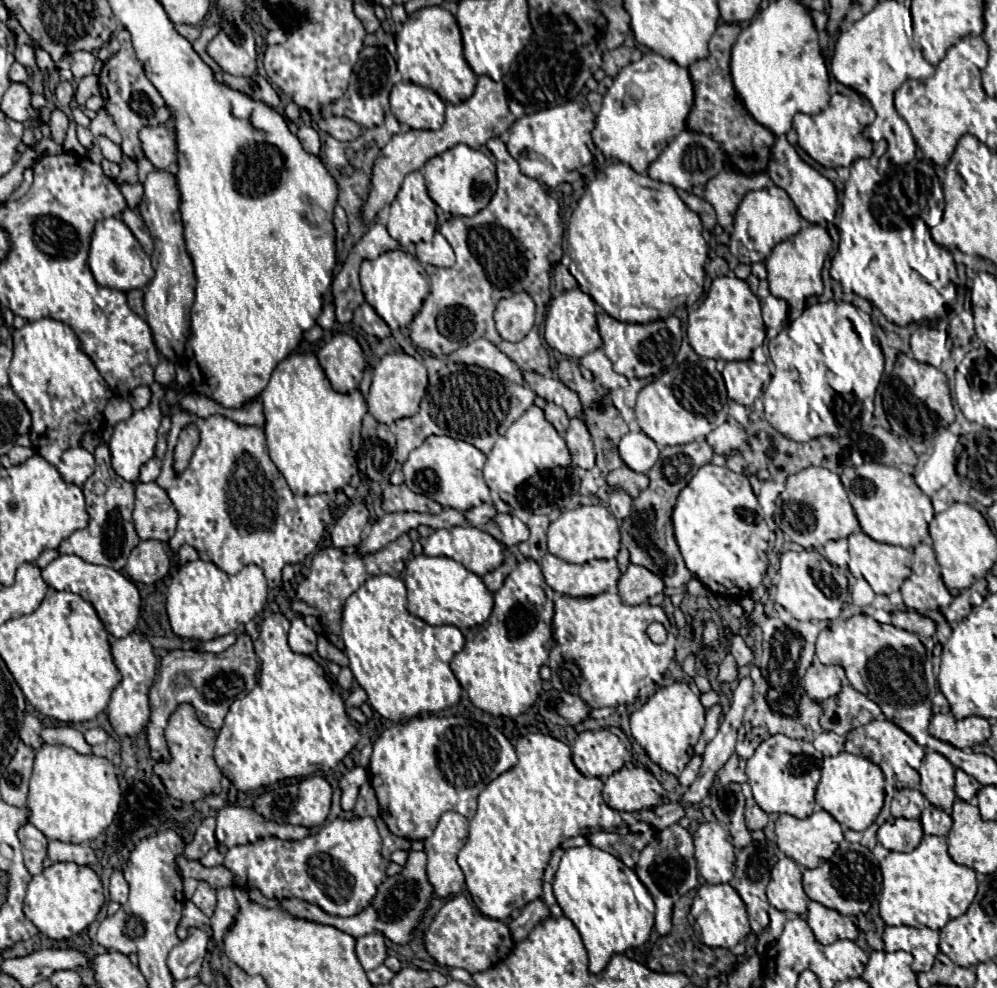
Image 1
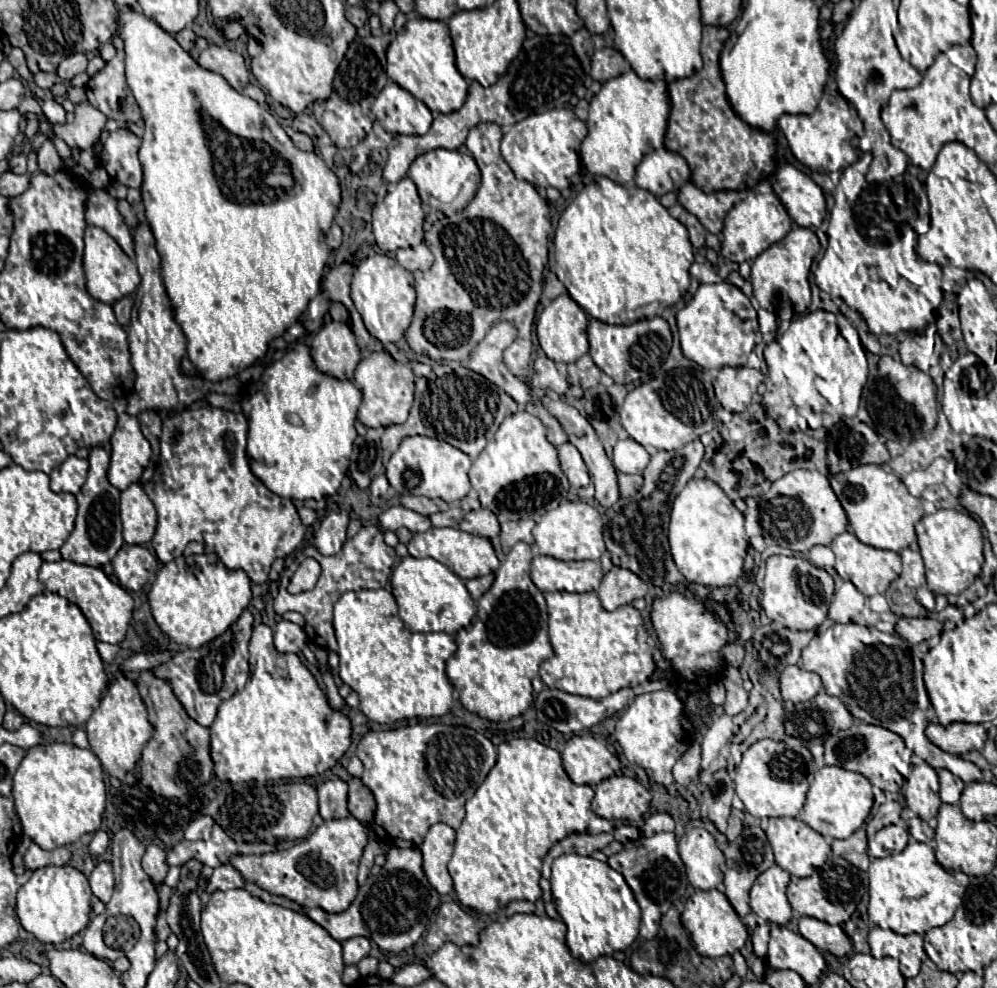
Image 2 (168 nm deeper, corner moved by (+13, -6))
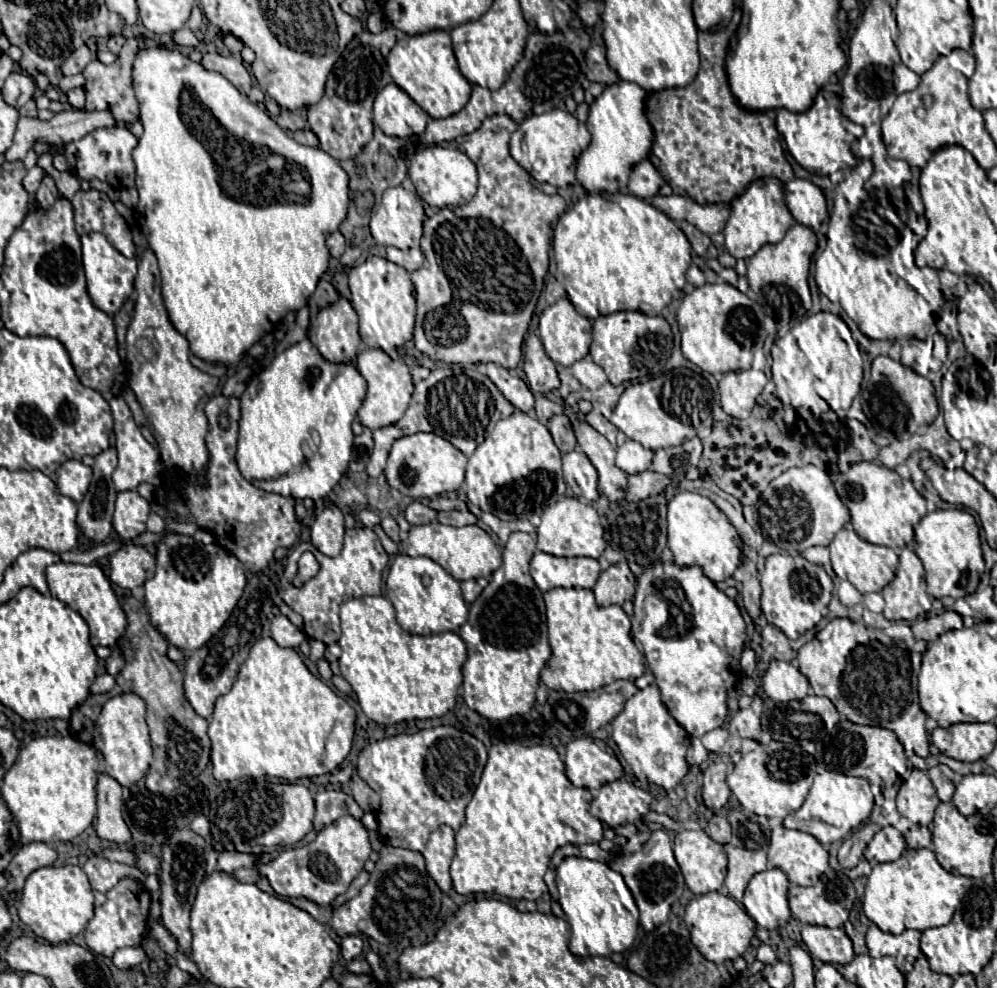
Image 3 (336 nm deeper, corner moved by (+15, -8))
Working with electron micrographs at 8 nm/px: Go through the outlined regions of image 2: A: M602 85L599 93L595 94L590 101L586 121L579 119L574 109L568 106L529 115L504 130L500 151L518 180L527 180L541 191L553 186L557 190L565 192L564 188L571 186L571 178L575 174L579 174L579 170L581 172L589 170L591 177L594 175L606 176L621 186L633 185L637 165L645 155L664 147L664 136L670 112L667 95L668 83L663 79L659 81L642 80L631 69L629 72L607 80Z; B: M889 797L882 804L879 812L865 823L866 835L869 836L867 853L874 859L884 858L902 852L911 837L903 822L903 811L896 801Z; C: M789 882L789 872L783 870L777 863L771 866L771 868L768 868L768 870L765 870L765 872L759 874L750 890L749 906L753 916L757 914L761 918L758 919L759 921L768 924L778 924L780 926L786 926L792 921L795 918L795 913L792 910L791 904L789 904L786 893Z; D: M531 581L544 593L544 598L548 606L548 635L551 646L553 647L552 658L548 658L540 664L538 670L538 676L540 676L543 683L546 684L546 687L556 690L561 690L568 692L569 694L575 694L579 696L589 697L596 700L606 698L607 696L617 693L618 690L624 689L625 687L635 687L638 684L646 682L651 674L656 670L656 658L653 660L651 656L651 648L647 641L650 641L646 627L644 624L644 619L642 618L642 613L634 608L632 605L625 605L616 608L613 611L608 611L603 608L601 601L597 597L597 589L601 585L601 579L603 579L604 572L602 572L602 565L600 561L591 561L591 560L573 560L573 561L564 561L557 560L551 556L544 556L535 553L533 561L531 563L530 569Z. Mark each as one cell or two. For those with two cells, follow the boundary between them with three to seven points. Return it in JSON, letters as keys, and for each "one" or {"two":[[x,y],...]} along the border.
{"A":{"two":[[586,121],[587,133],[581,140],[578,152],[583,169]]},"B":{"two":[[901,824],[885,825],[869,836]]},"C":"one","D":{"two":[[595,591],[571,592],[556,590],[544,593]]}}

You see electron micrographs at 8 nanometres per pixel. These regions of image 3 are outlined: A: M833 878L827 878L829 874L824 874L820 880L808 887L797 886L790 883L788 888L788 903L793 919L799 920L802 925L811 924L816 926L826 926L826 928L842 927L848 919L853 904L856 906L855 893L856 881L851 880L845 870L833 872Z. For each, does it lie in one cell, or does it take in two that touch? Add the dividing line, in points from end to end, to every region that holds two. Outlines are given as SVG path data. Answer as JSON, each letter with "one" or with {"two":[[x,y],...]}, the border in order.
{"A":"one"}

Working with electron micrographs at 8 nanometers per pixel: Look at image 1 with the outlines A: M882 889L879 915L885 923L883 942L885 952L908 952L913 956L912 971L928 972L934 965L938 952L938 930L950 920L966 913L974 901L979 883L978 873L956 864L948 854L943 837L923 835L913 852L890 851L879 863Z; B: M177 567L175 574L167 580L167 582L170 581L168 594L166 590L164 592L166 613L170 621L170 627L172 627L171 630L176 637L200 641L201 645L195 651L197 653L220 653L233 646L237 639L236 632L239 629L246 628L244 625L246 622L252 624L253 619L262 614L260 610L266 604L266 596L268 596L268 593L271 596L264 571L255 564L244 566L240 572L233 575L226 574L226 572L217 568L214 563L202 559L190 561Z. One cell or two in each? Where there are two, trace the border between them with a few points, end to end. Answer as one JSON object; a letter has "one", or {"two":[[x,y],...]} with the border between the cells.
{"A":{"two":[[885,927],[887,925],[903,924],[913,927],[929,927],[937,932]]},"B":{"two":[[235,633],[230,632],[201,643]]}}

